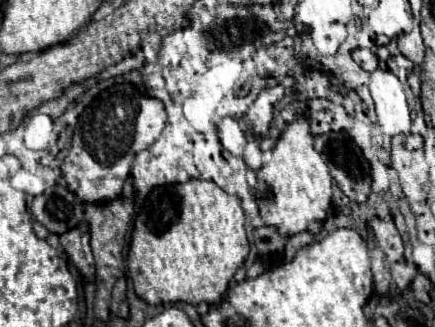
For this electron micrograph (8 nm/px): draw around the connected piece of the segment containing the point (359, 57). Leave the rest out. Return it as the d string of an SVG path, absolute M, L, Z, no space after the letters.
M360 48L360 50L354 50L352 52L352 58L356 64L360 64L366 72L374 72L378 68L378 56L372 52L372 50L366 50L366 48Z

